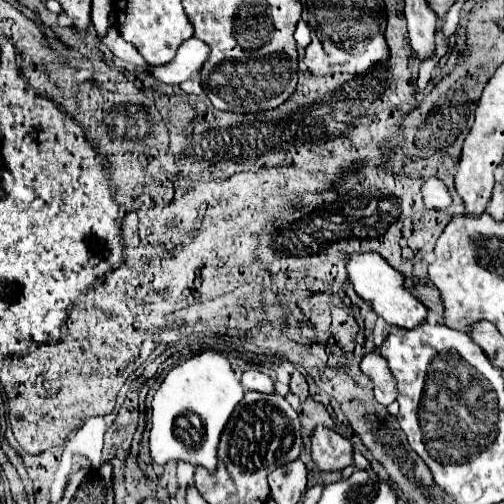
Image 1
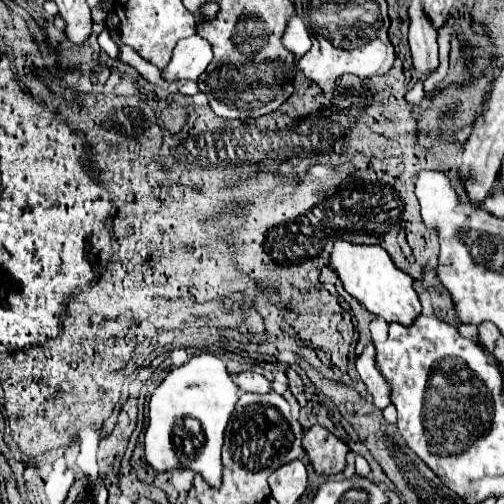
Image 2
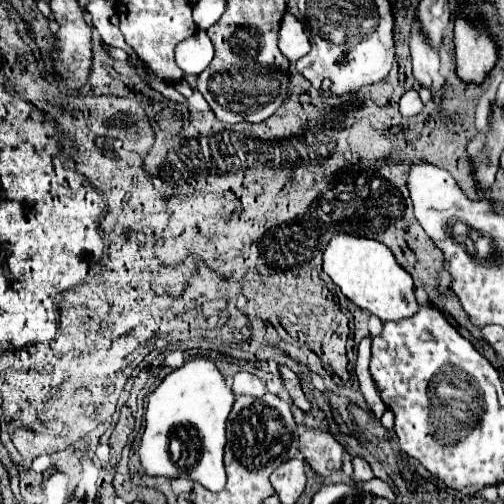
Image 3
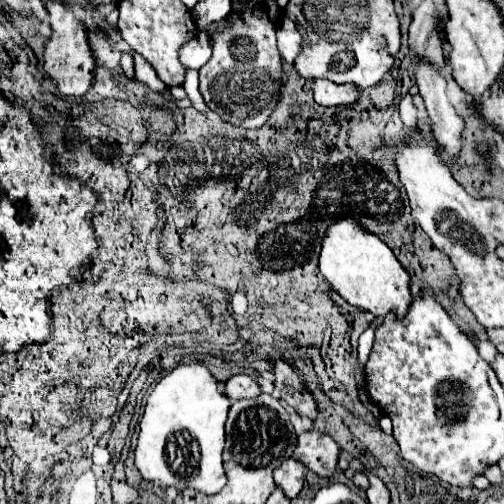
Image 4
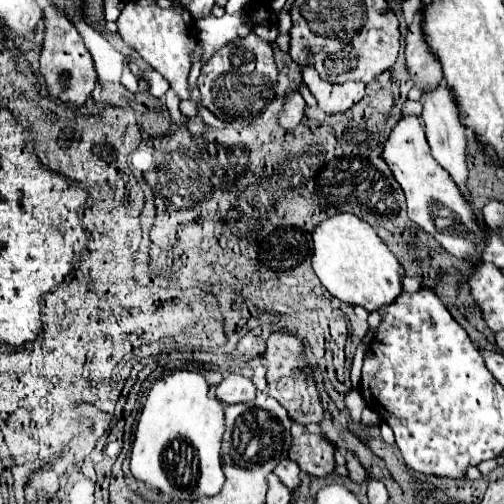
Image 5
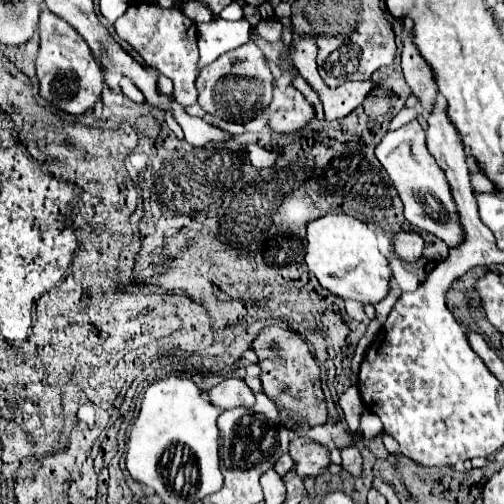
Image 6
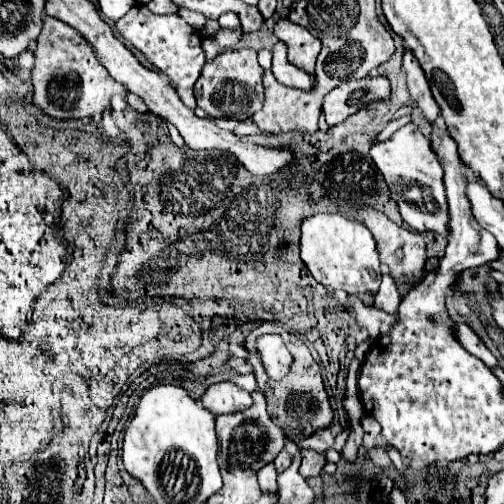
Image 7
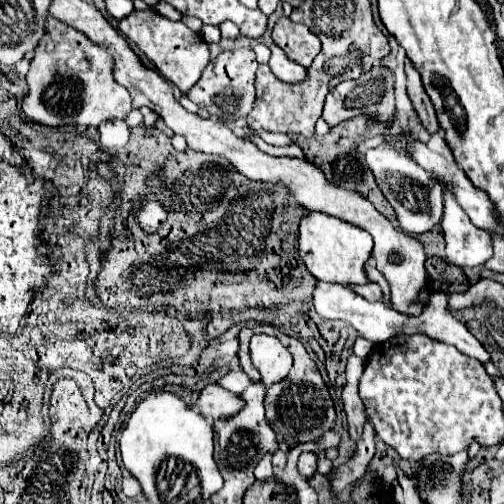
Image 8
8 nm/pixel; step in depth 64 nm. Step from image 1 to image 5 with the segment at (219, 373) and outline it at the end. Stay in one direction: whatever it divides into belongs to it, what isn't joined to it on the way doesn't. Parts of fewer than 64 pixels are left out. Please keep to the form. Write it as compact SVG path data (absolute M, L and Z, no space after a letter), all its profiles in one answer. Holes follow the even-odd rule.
M174 370L160 378L146 398L134 432L132 474L162 494L170 494L174 502L214 496L226 480L220 464L222 434L224 404L216 400L206 378L198 372Z

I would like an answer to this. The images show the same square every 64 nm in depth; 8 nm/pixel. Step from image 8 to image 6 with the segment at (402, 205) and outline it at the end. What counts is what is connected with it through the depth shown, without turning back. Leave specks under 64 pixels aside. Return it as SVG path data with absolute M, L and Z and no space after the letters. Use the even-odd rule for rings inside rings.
M418 120L404 124L402 128L388 132L382 142L376 146L376 158L382 162L386 172L390 174L402 202L406 220L412 226L418 226L436 238L444 240L448 248L456 248L456 244L464 238L464 230L460 228L460 218L456 212L456 204L452 200L450 184L446 182L444 170L436 164L432 154L426 148L424 130ZM430 208L430 212L428 212Z

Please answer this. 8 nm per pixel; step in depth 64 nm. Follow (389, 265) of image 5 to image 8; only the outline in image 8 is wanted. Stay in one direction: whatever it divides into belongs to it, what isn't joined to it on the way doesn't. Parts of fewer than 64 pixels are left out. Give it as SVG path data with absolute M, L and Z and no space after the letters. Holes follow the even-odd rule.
M310 212L300 222L300 238L298 238L298 254L312 276L316 276L320 282L330 284L344 284L344 286L356 286L356 284L368 284L366 276L366 262L372 254L372 236L364 232L362 228L348 224L340 218L322 214L322 212Z

